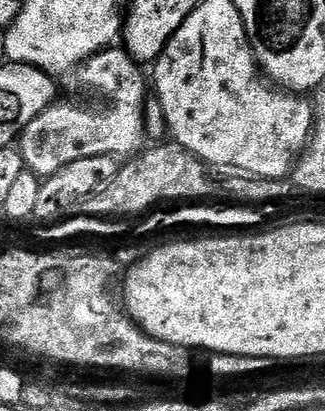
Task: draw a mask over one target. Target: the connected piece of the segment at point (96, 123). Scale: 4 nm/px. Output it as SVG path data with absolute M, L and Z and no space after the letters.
M120 47L104 49L81 63L75 70L74 77L80 80L82 88L97 93L102 100L108 101L108 105L93 113L63 103L51 105L46 111L42 111L38 119L29 123L18 138L18 148L27 172L45 179L75 160L90 159L91 156L131 159L141 152L146 145L142 120L146 77L145 74L144 77L140 74L140 69L141 66L133 63L127 52Z

